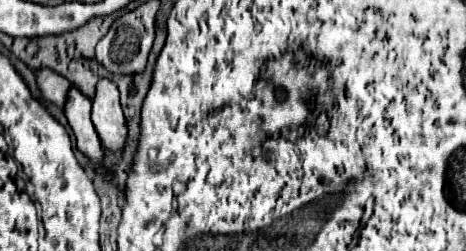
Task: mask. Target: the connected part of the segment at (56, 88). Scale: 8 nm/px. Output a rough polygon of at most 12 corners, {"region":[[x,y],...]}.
{"region":[[50,69],[36,73],[42,97],[64,105],[70,81]]}

